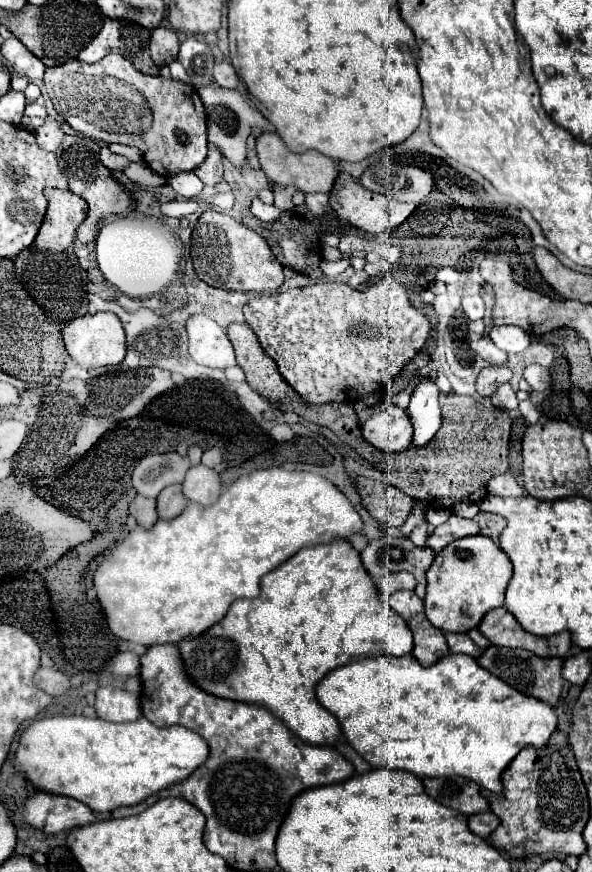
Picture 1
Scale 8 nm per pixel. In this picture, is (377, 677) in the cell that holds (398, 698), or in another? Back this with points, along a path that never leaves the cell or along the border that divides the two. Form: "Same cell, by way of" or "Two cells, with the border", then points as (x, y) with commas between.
Same cell, by way of (393, 678)

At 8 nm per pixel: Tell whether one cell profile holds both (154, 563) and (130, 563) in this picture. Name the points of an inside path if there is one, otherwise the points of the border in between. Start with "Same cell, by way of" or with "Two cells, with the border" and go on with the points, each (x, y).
Same cell, by way of (142, 568)

